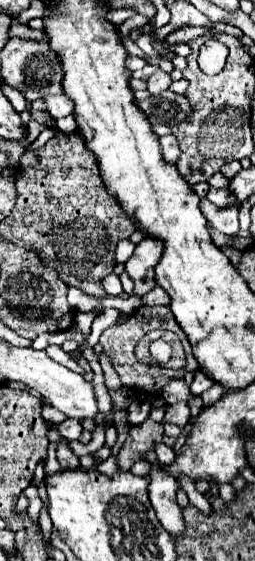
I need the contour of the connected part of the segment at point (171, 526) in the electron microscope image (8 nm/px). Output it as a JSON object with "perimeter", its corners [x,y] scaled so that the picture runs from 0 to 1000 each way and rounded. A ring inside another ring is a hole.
{"perimeter":[[[600,824],[584,834],[584,895],[600,898],[624,930],[678,959],[702,959],[725,945],[710,906],[686,895],[694,873],[702,873],[694,856],[647,845],[639,827]]]}

